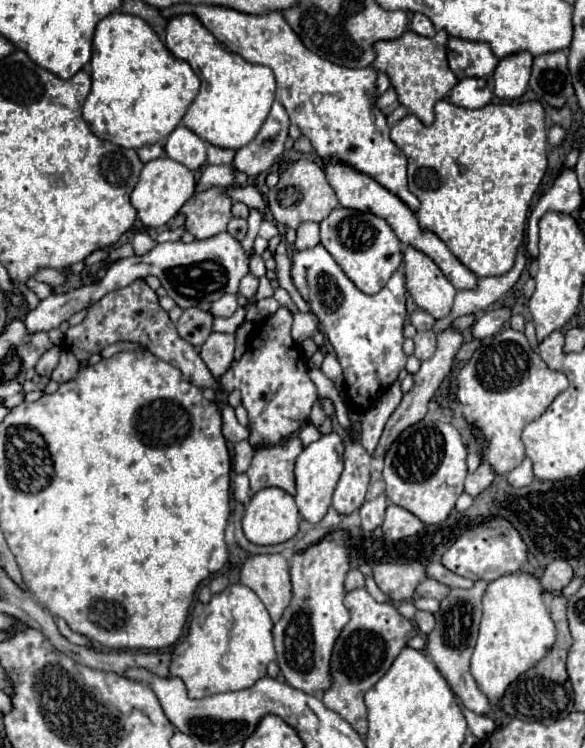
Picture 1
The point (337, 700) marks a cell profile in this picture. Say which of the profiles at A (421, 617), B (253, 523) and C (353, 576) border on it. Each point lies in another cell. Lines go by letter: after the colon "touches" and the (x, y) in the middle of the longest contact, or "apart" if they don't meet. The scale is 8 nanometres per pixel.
A: touches (414, 626)
B: apart
C: touches (355, 589)

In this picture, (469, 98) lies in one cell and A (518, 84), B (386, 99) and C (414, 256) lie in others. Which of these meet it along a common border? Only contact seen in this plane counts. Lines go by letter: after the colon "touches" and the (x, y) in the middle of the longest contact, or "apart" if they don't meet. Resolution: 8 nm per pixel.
A: touches (491, 88)
B: apart
C: apart

